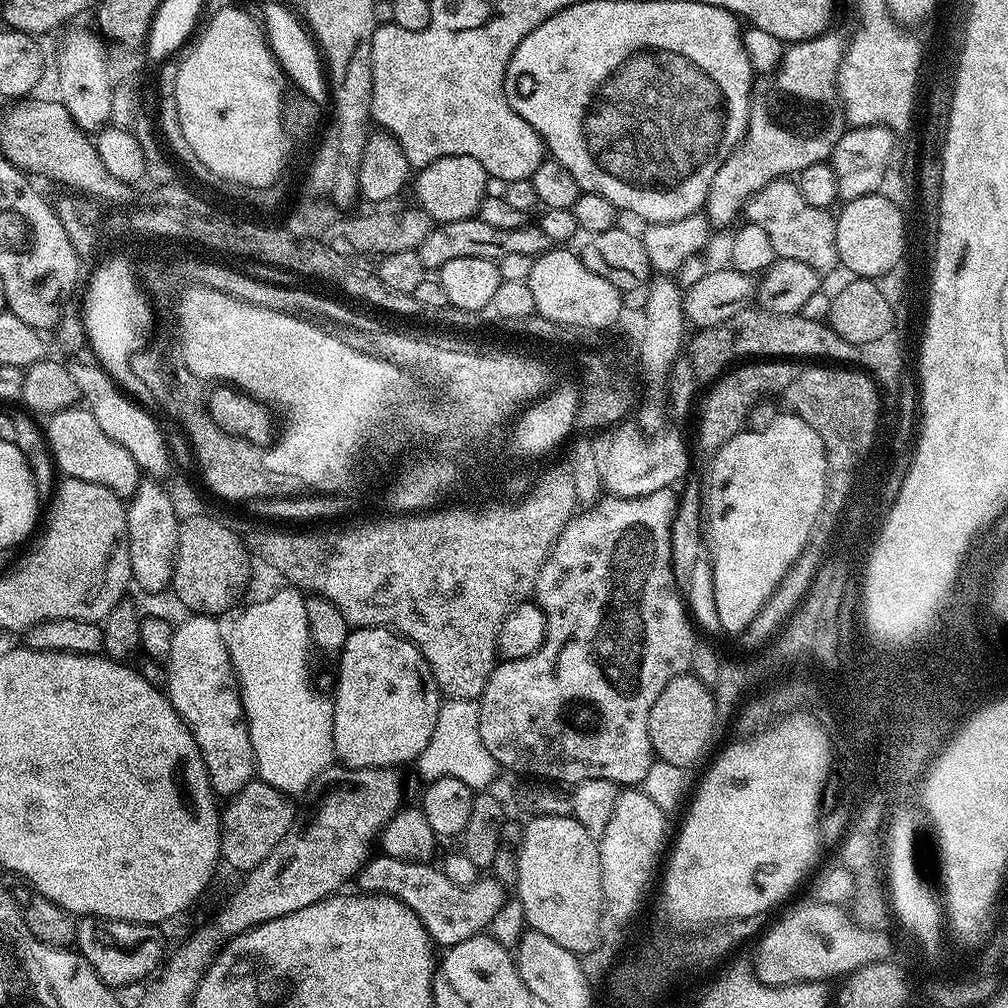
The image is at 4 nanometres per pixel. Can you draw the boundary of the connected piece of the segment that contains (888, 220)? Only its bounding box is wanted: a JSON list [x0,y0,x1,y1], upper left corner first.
[836,194,905,278]

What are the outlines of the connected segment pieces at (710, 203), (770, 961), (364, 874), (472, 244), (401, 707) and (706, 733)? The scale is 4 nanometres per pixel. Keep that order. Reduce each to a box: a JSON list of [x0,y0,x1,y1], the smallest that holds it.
[[703,35,846,229],[754,904,888,986],[358,854,506,950],[415,216,550,270],[332,628,442,768],[648,674,718,770]]

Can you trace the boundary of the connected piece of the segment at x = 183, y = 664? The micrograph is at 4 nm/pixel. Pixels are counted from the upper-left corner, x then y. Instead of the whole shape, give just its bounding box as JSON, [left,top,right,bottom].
[166,614,256,798]

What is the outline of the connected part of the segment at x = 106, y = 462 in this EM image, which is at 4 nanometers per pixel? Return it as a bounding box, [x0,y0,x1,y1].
[47,406,142,498]

